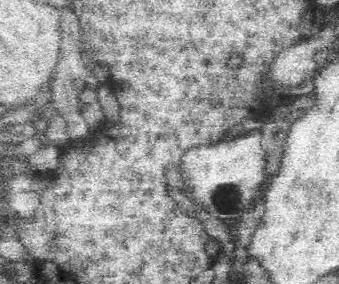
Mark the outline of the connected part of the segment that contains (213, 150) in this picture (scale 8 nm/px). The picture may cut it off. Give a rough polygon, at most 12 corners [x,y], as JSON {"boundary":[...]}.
{"boundary":[[259,129],[181,156],[185,196],[239,220],[265,170]]}

